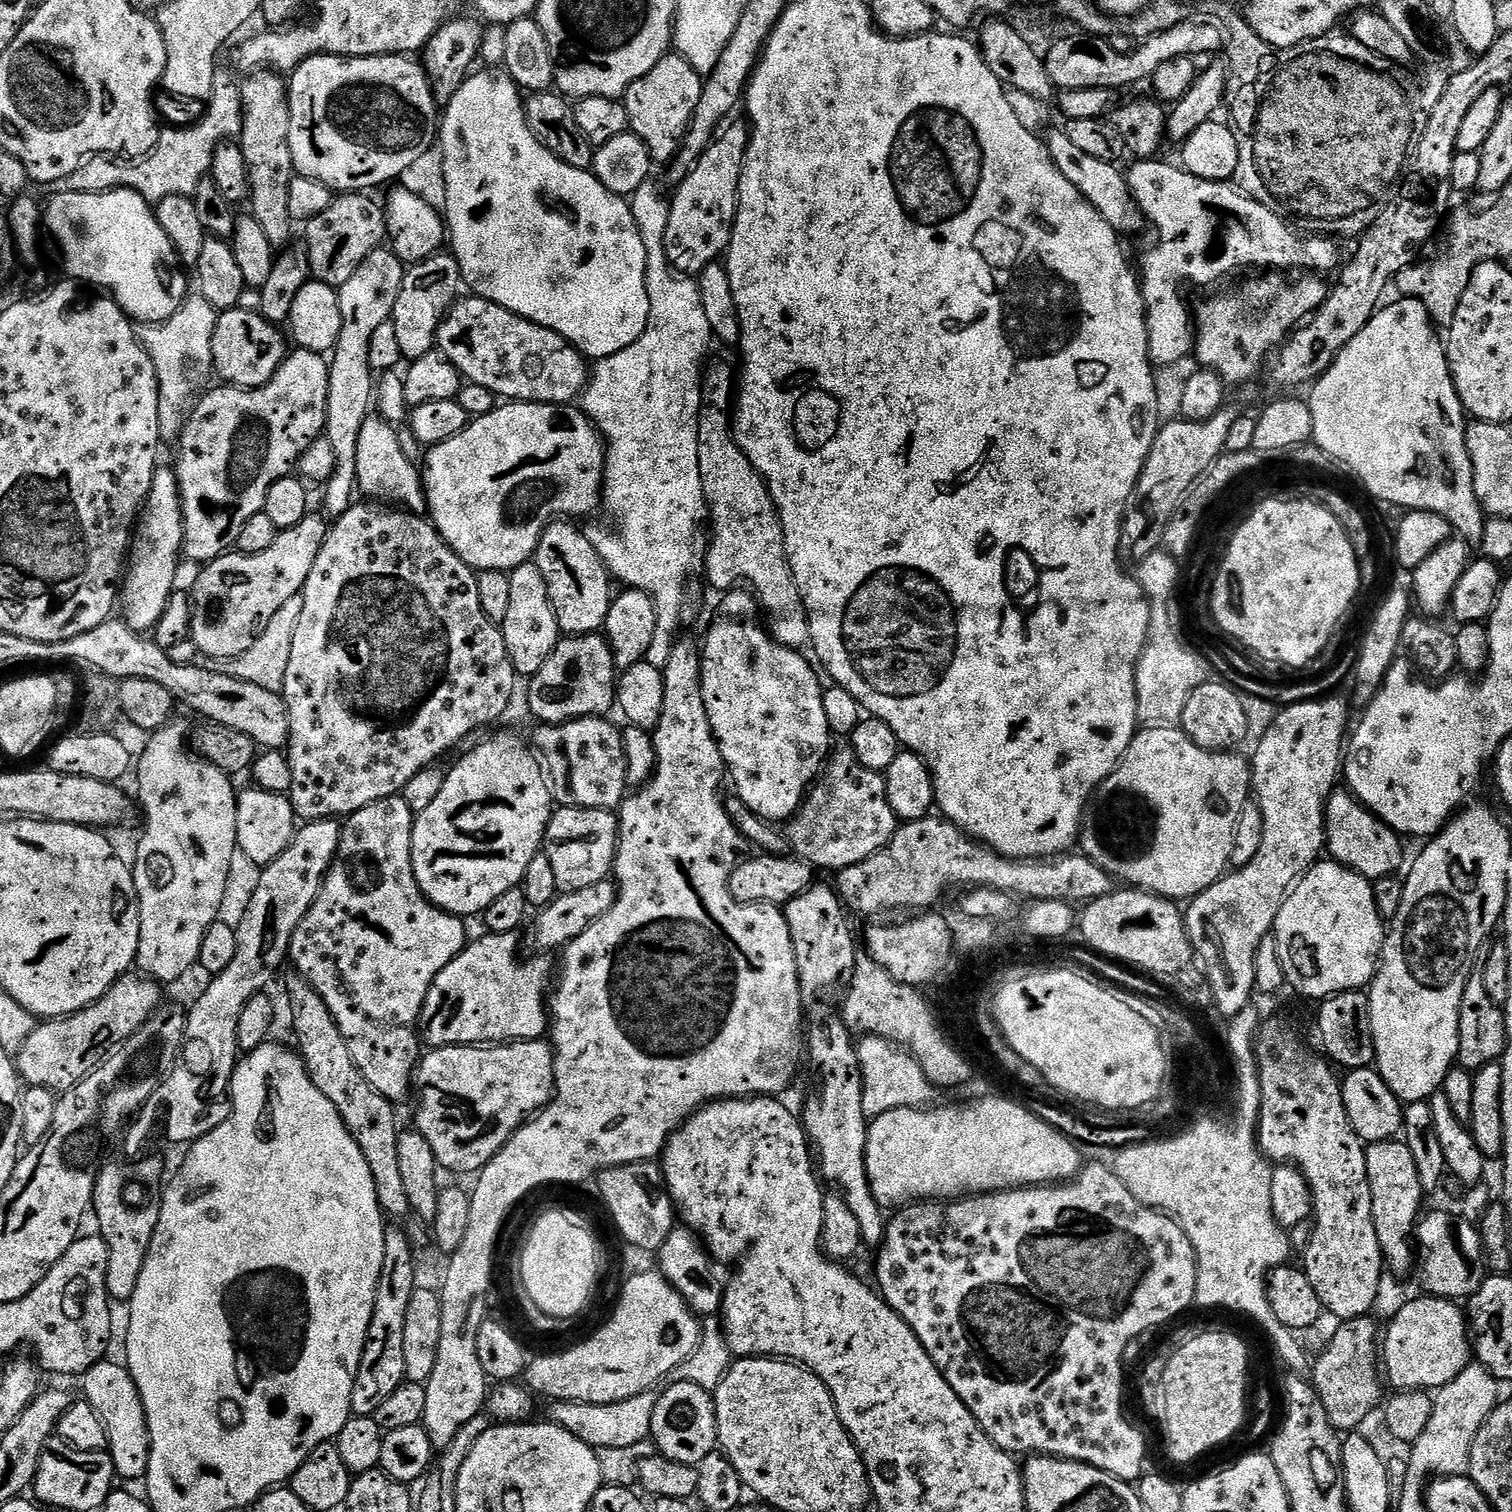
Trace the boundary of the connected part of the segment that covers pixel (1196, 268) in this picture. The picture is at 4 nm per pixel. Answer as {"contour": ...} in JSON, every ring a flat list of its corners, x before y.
{"contour":[[1137,159,1132,169,1127,169,1128,185,1140,213,1149,225,1156,227,1156,245,1144,252,1144,261,1138,264,1140,293,1148,319,1148,352,1153,365,1176,364,1184,360,1194,348,1194,316,1179,296,1180,287,1188,284,1216,284,1243,268,1248,270,1311,270,1325,274,1341,263,1340,252,1332,240,1312,236,1303,240,1282,217,1271,212,1264,204,1243,196,1239,187,1219,180,1203,180,1184,171,1183,167,1163,164,1163,159]]}

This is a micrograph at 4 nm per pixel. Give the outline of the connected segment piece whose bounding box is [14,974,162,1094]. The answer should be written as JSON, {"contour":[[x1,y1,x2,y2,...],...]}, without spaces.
{"contour":[[143,974,123,976,98,1002,78,1010,73,1016,62,1016,37,1023,26,1038,22,1050,14,1057,21,1081,33,1088,51,1088,63,1094,99,1068,106,1057,129,1040,156,1009,161,1007,161,985]]}

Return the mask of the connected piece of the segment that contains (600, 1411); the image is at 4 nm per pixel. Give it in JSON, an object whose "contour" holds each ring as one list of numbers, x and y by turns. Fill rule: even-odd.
{"contour":[[655,1387,642,1390,642,1394,634,1398,626,1398,626,1402,613,1404,552,1402,547,1405,549,1407,547,1419,551,1423,559,1424,567,1432,574,1434,574,1438,586,1442,586,1446,591,1448,633,1446,651,1437,652,1415,654,1406,658,1406,660,1394,661,1389]]}

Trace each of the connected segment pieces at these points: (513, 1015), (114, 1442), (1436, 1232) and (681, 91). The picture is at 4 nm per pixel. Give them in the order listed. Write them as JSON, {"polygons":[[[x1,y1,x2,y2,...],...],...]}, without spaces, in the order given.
{"polygons":[[[493,932,484,934,481,940,473,939,434,978,418,1025,429,1049,538,1040,549,1031,550,1008,546,997,554,980,554,964,544,954,536,954,540,956,533,960,520,960,520,938,515,932]],[[105,1358,89,1370,83,1373,84,1380,83,1399,98,1410,98,1418,106,1426,106,1438,108,1447,106,1449,114,1462,114,1470,117,1477,124,1480,143,1481,148,1474,150,1466,150,1430,144,1403,140,1397,138,1386,134,1378,128,1373,123,1363,115,1364,112,1358]],[[1429,1211,1427,1215,1414,1229,1414,1240,1418,1245,1420,1284,1424,1287,1421,1289,1427,1295,1438,1296,1441,1300,1467,1301,1478,1290,1478,1286,1482,1286,1486,1275,1484,1243,1480,1237,1480,1229,1463,1215,1433,1211]],[[669,54,660,59,650,74,638,78,638,82,630,85,624,93,622,103,626,106,629,129,648,147,657,165,667,165,680,153,688,124,702,96,704,82,705,77,700,76,686,58]]]}

